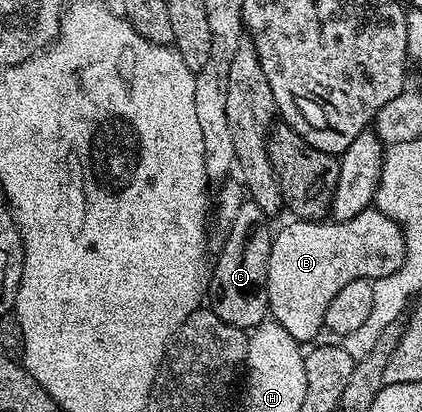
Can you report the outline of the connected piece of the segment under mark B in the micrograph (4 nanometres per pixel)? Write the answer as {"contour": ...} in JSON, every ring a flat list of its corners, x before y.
{"contour":[[373,208,360,212,351,219,337,222,333,220,290,220,282,231,275,233,270,239,270,255,268,256,268,280,266,281,266,304,268,314,273,321,288,332,300,344,313,343,318,333,324,330,324,312,328,312,328,304,336,297,336,292,344,288,344,284,352,284,352,280,361,278,375,279,388,276,400,268,406,255,406,245,402,230,384,212]]}

